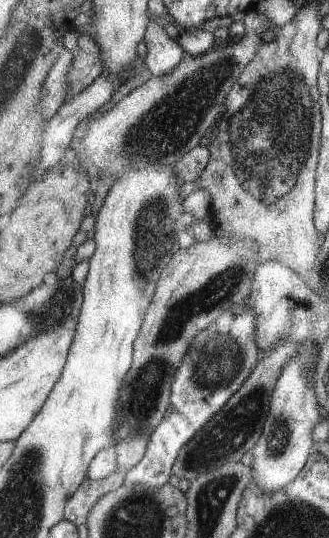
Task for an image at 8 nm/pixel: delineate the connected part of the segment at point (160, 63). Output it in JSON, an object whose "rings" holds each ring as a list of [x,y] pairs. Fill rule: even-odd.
{"rings":[[[154,18],[146,33],[143,55],[145,68],[155,77],[171,73],[187,56],[177,38],[165,32],[164,22]]]}

